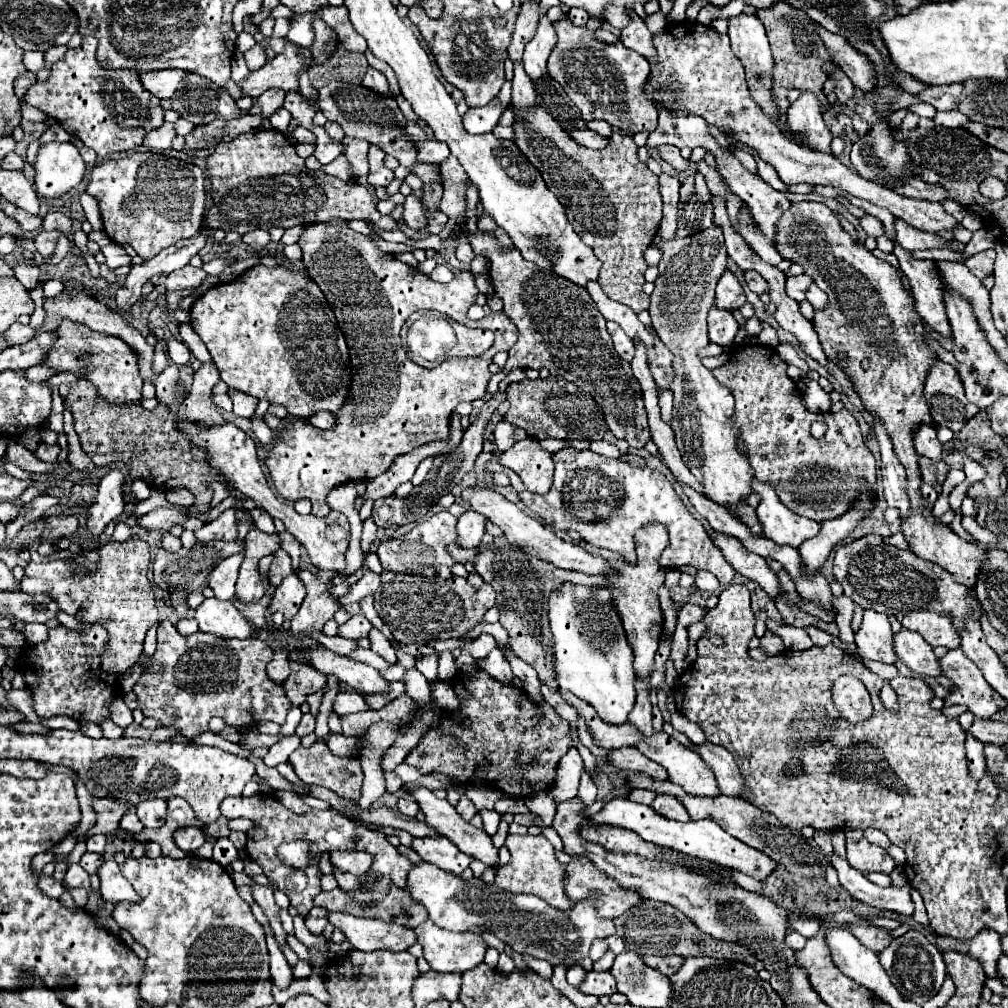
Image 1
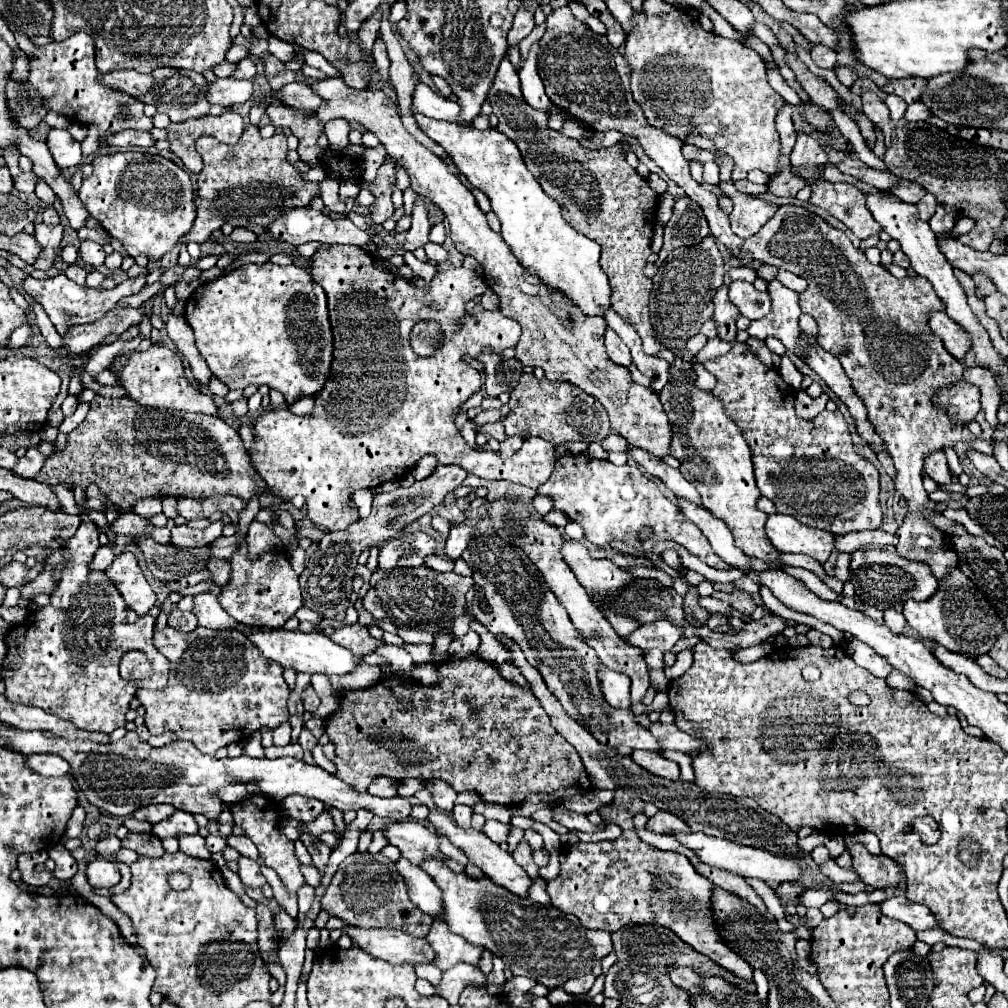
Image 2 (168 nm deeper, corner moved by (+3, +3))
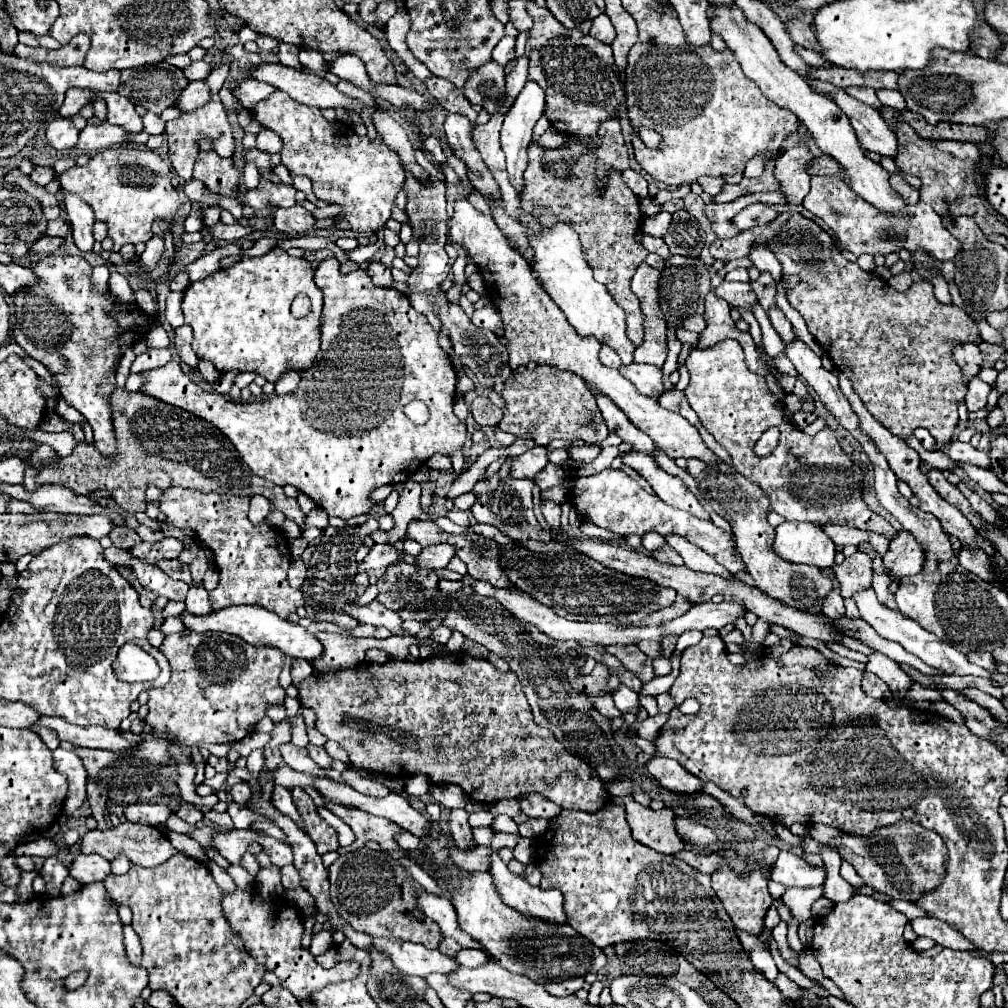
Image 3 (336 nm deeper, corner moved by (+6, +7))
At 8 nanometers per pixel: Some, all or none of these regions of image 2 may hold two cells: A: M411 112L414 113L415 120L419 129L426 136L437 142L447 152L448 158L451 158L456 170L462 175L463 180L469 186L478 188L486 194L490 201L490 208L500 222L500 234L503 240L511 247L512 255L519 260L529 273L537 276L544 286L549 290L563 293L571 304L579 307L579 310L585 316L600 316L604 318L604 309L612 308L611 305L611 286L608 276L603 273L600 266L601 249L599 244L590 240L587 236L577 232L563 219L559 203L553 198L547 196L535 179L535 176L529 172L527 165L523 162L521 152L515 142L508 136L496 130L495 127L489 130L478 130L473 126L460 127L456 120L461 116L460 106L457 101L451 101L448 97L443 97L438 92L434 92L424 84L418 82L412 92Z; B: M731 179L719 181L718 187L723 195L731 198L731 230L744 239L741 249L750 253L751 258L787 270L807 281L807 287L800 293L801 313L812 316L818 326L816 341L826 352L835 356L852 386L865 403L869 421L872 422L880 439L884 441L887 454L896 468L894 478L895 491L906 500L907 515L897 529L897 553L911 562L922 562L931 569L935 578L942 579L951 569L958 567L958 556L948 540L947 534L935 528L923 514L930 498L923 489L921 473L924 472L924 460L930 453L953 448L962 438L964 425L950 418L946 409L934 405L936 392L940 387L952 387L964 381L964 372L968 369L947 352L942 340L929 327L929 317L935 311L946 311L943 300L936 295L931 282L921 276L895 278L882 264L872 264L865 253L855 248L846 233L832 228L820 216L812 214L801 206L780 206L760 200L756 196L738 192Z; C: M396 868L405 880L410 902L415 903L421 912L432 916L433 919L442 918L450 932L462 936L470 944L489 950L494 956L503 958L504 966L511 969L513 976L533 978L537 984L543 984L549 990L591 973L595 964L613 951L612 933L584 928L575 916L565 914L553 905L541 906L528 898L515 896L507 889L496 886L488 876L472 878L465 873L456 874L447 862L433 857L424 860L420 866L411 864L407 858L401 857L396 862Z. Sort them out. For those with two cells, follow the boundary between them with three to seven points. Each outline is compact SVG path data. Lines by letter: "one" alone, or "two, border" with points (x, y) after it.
A: two, border (414, 113), (422, 113), (428, 117), (453, 121), (455, 123)
B: two, border (778, 208), (755, 233), (744, 239)
C: two, border (419, 867), (431, 878), (441, 892), (443, 905), (441, 917)

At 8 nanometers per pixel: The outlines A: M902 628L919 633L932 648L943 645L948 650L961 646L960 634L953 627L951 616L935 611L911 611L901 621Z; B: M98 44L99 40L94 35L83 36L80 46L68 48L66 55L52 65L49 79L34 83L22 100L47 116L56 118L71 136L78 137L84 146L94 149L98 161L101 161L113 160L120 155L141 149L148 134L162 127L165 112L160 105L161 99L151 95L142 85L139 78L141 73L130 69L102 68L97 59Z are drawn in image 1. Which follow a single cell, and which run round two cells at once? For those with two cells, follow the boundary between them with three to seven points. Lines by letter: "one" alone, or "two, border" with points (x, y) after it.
A: one
B: one

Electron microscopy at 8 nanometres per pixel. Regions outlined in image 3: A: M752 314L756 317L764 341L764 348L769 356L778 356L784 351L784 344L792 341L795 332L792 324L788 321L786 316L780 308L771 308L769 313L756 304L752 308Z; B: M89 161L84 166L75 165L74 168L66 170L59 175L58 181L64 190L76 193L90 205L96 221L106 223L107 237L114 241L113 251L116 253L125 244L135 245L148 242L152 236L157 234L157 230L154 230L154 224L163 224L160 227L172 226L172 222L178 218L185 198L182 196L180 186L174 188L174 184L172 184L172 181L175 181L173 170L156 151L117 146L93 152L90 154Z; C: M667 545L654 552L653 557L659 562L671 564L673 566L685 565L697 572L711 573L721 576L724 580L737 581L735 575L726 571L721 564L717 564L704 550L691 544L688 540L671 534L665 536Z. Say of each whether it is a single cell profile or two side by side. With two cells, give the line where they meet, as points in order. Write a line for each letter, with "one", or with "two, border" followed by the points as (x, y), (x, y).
A: two, border (767, 313), (769, 322), (784, 343)
B: one
C: two, border (667, 545), (677, 552), (684, 564)

